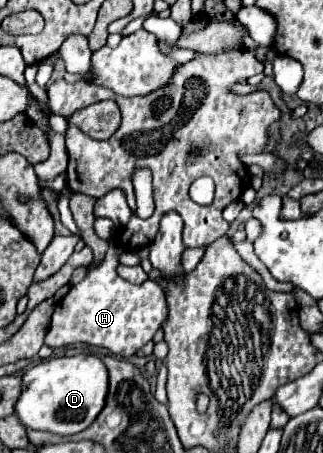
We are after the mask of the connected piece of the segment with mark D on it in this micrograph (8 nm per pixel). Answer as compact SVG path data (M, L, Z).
M76 354L48 358L24 372L24 390L16 402L18 420L32 430L48 430L60 436L72 436L86 430L102 412L108 394L108 368L96 356Z

